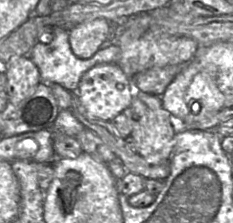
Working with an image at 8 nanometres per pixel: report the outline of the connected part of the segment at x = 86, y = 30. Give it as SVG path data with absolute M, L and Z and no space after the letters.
M104 18L76 24L68 31L71 50L81 59L90 58L111 40L111 28Z

